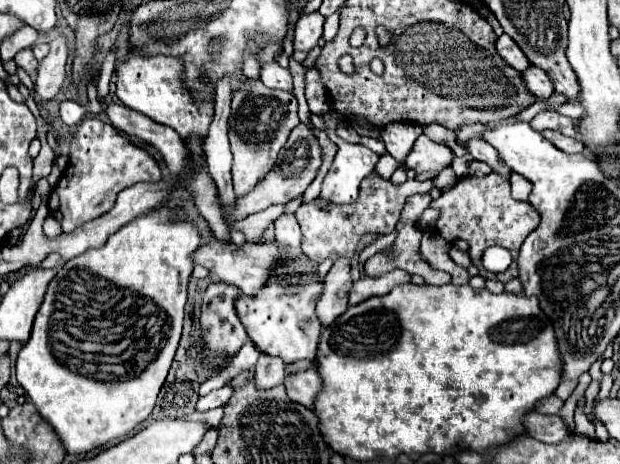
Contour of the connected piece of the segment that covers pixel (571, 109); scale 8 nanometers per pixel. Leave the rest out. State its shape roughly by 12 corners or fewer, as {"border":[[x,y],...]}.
{"border":[[566,102],[552,110],[572,119],[585,114],[578,102]]}

